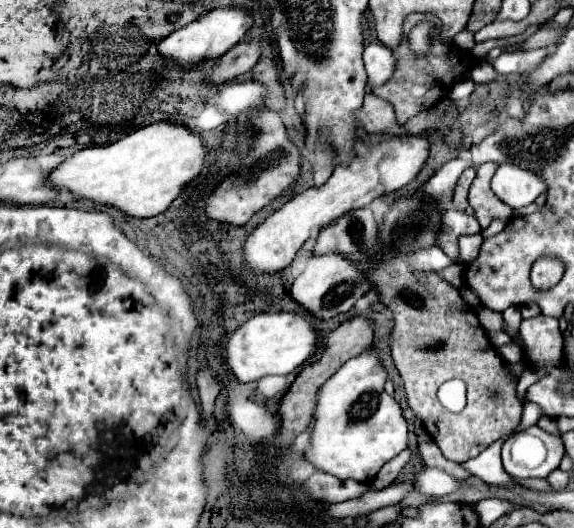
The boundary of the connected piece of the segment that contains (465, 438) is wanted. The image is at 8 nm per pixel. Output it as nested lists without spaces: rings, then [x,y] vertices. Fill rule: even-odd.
[[[357,209],[321,229],[313,255],[343,253],[343,257],[353,257],[363,267],[371,287],[379,291],[381,303],[393,305],[395,327],[391,331],[391,353],[405,383],[409,407],[421,417],[425,431],[445,459],[463,463],[519,427],[523,405],[517,397],[517,381],[509,365],[485,337],[477,313],[465,301],[461,303],[459,289],[443,281],[435,271],[425,273],[421,281],[405,257],[387,263],[381,261],[375,237],[377,221],[371,209]],[[449,379],[467,383],[467,407],[461,413],[451,413],[437,401],[439,385]]]

